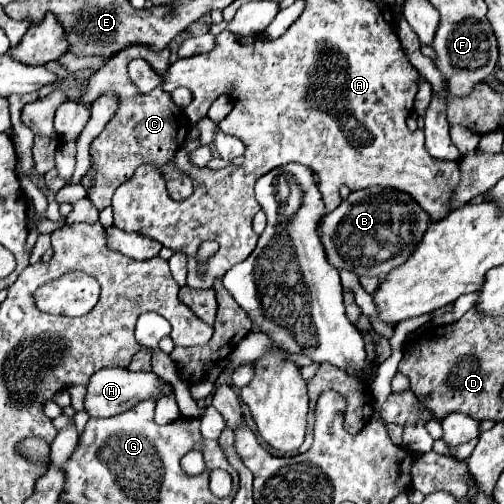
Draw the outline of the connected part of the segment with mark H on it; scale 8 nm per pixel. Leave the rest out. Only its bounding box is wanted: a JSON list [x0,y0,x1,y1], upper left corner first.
[84,367,172,417]

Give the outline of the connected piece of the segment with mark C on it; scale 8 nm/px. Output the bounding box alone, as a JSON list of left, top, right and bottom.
[78,45,192,211]

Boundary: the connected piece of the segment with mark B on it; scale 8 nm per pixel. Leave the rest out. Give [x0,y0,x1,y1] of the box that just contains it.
[318,189,430,277]

